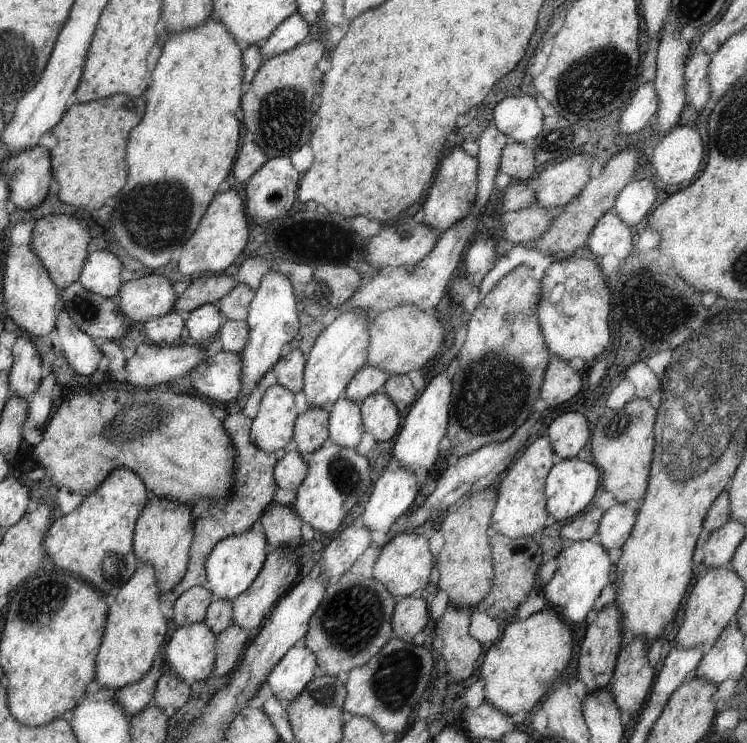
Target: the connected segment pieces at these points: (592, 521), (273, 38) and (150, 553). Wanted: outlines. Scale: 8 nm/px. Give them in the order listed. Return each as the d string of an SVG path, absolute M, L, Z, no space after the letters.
M594 506L588 512L579 514L578 517L572 519L572 522L568 522L562 527L560 538L566 543L596 538L604 513L605 511L601 507Z
M299 12L291 14L279 28L261 44L265 58L294 49L308 36L308 22Z
M151 496L137 520L133 536L134 556L139 564L150 564L156 570L164 593L174 590L186 575L194 539L192 510L193 506L190 504Z

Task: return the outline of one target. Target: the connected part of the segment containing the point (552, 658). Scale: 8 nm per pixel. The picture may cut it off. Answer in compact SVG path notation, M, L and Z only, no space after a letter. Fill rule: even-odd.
M548 606L526 620L516 619L503 625L502 637L486 650L479 667L485 701L508 716L516 712L534 712L570 664L572 646L574 636L568 624Z

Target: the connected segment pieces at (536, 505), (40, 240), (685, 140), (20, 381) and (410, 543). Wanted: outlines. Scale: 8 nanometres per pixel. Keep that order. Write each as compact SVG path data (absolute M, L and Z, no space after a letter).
M538 437L524 452L522 456L512 462L502 476L498 489L496 489L496 507L491 519L491 532L507 535L516 539L530 536L540 532L548 520L547 496L544 496L544 480L556 462L561 462L560 456L556 458L551 440Z
M50 214L36 222L32 232L32 243L35 253L41 258L43 265L49 270L53 281L63 289L74 285L81 277L81 271L88 262L88 246L90 246L90 230L74 216Z
M679 125L658 142L651 156L658 180L664 184L692 182L704 160L702 136L690 126Z
M26 334L14 340L14 343L10 344L10 349L13 354L13 365L8 374L8 386L14 396L28 400L50 370L44 370L40 352L36 345L26 338Z
M404 532L394 536L382 550L380 558L374 565L372 576L378 582L383 583L391 594L396 597L414 596L424 584L428 584L430 574L434 566L434 556L428 548L428 540L424 536L418 536L414 532Z

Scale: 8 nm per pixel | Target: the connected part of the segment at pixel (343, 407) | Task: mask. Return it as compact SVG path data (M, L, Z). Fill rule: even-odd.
M346 395L339 399L330 409L332 444L344 448L356 448L364 434L361 402L352 402Z

